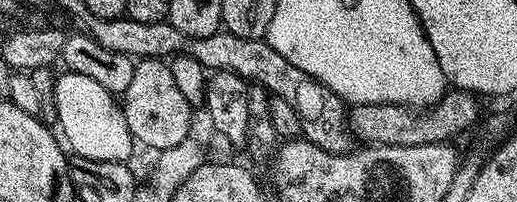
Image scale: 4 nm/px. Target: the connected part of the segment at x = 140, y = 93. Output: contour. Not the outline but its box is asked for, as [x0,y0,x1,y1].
[123,58,194,150]

